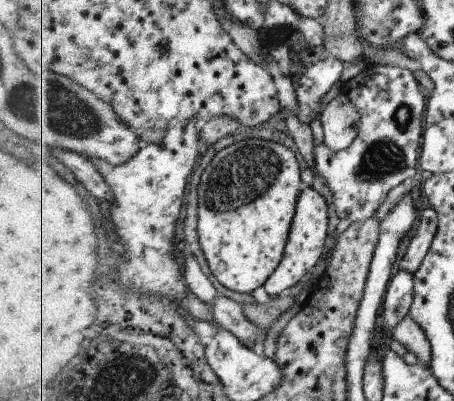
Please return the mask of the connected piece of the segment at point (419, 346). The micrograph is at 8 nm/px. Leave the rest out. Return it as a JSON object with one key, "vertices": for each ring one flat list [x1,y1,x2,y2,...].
{"vertices":[[407,315,401,324,392,332,393,338,404,344,409,352,418,358,418,362,430,366,432,360,432,344,426,332,419,326,419,323]]}

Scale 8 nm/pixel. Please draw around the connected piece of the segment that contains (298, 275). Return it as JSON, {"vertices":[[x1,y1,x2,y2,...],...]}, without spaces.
{"vertices":[[316,185,306,186,298,202,298,210,294,216,294,224,291,229,288,246,285,246,285,255,282,262,279,263,277,270,271,275,271,278,264,284,264,290,269,294,281,294,283,290,295,286,303,280,304,276,311,273,319,260,325,255,325,242,329,236,329,206,323,194,319,194]]}

